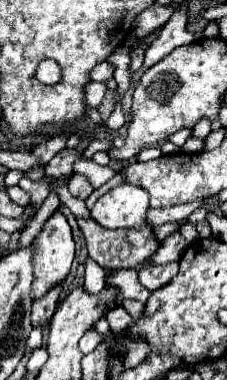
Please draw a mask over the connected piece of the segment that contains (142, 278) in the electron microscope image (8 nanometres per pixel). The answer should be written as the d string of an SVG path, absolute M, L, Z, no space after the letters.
M169 262L169 264L157 264L157 266L145 266L139 270L139 282L147 290L157 290L165 284L171 282L173 276L179 272L179 262Z

